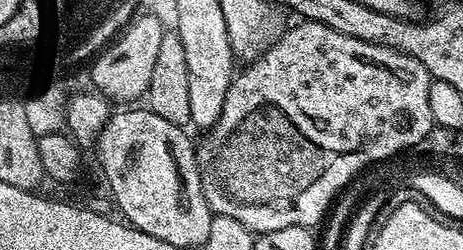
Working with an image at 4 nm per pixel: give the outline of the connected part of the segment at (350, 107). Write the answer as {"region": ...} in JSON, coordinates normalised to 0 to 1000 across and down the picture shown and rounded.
{"region":[[[648,76],[618,116],[607,156],[590,176],[577,208],[557,236],[536,252],[527,280],[510,284],[505,320],[495,344],[495,376],[486,376],[486,424],[477,440],[477,472],[445,532],[438,564],[428,564],[421,632],[430,652],[434,744],[443,760],[443,808],[451,808],[458,852],[467,864],[484,860],[510,876],[529,904],[536,924],[557,936],[581,920],[607,920],[613,904],[659,904],[680,880],[706,820],[706,800],[724,768],[732,736],[741,736],[767,672],[775,672],[793,636],[810,636],[814,624],[853,632],[868,592],[896,592],[909,560],[942,508],[935,488],[935,456],[927,456],[927,344],[931,308],[901,292],[901,260],[890,224],[877,224],[853,192],[829,176],[808,176],[780,152],[767,152],[754,136],[737,136],[737,120],[719,120],[683,80]]]}

